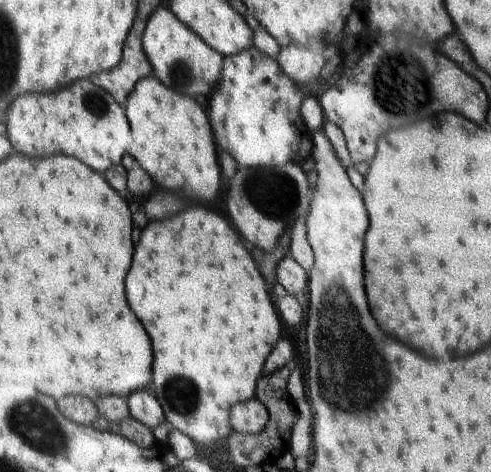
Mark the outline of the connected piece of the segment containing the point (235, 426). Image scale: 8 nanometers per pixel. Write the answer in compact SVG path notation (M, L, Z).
M256 398L234 404L230 408L230 426L235 434L255 435L261 433L268 419L267 408Z

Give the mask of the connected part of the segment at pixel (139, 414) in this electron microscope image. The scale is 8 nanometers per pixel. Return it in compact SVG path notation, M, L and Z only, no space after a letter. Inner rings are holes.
M151 389L132 392L130 396L127 396L127 399L128 404L131 405L132 417L143 422L148 428L153 430L166 422L162 407Z

